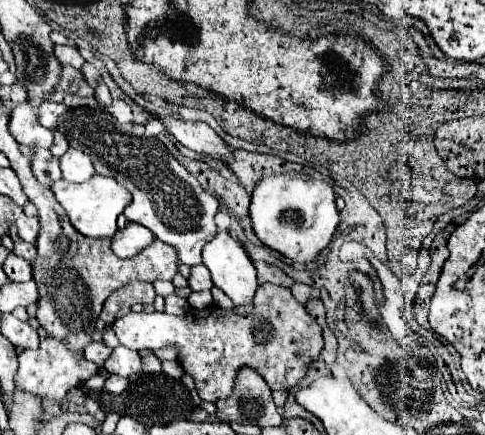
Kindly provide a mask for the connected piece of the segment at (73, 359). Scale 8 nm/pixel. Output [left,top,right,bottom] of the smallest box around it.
[16,334,96,400]

